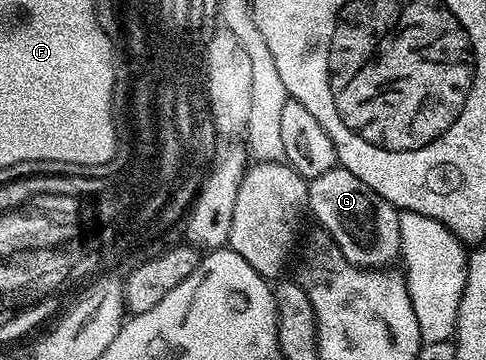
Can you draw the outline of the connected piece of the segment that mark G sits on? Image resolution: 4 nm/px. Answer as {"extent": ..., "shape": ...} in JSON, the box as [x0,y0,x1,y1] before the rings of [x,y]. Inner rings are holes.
{"extent":[307,166,400,269],"shape":[[[336,166],[325,174],[310,177],[307,186],[307,208],[315,215],[318,227],[333,238],[351,264],[359,268],[386,269],[400,259],[400,209],[393,207],[381,194],[374,192],[348,168]]]}

